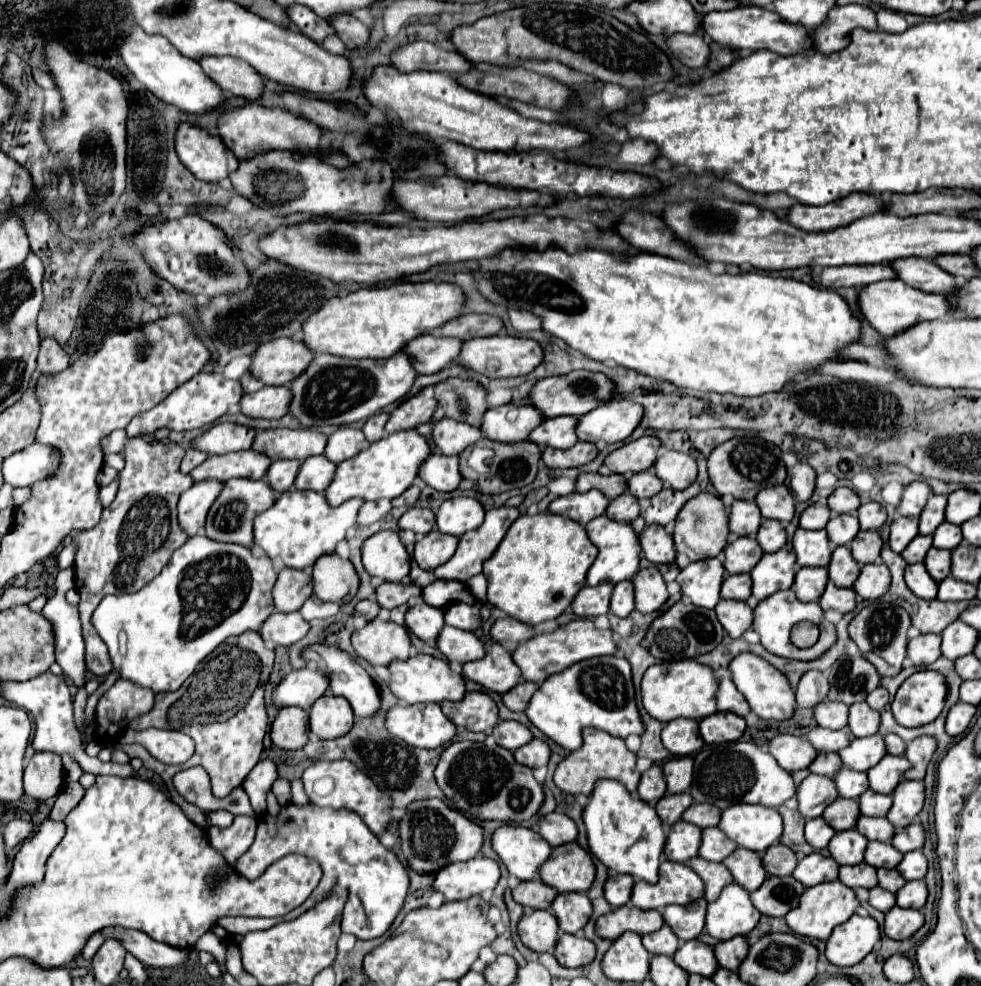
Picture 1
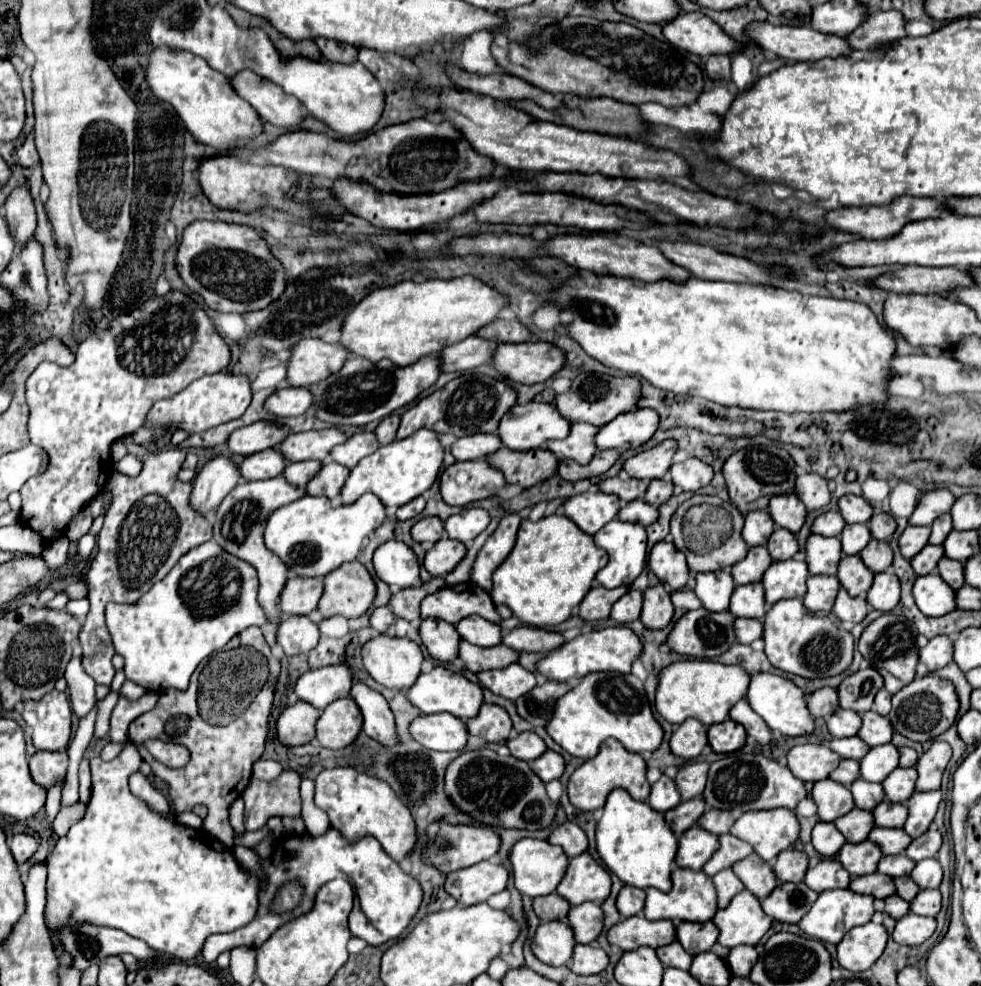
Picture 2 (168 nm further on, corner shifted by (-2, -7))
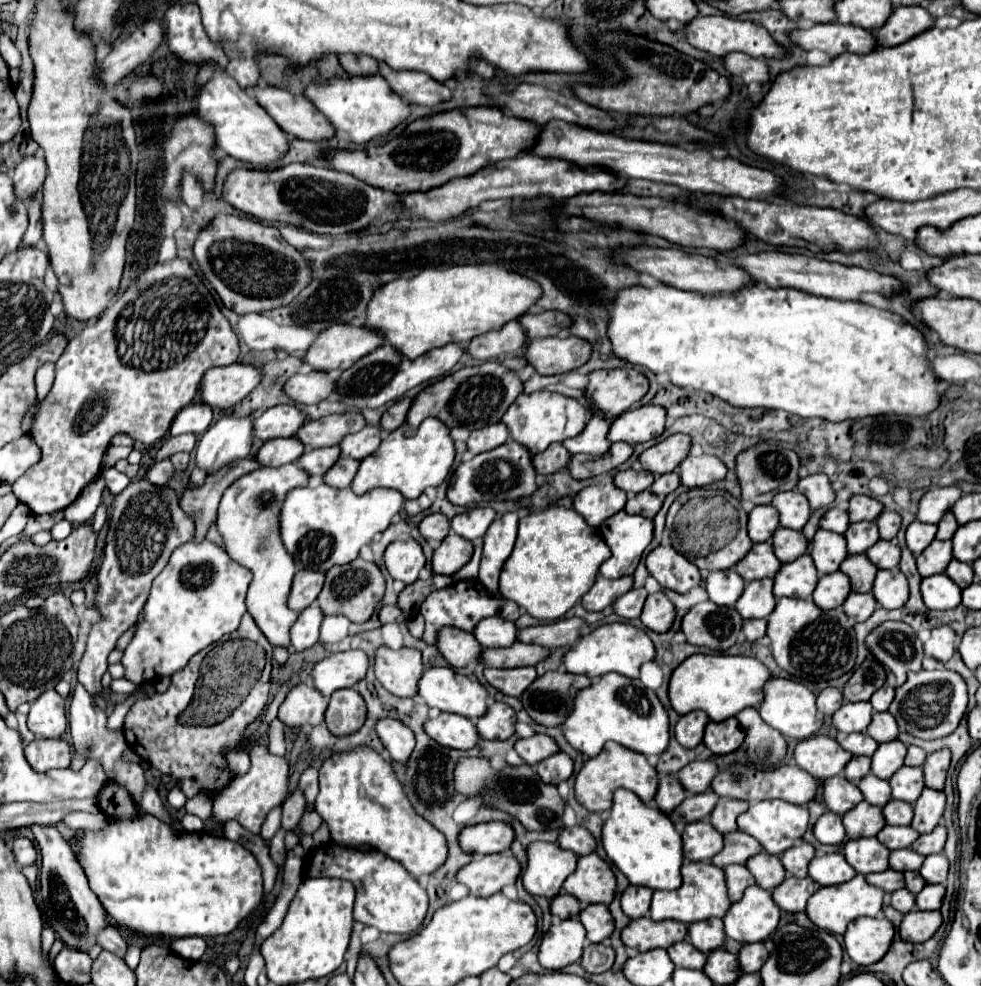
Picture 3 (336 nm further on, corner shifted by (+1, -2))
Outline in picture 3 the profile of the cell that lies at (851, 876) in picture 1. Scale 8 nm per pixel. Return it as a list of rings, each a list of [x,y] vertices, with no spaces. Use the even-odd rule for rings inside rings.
[[[886,870],[886,872],[878,872],[878,874],[868,874],[866,880],[878,888],[882,888],[884,892],[896,892],[900,888],[906,886],[904,882],[904,874],[898,870]]]

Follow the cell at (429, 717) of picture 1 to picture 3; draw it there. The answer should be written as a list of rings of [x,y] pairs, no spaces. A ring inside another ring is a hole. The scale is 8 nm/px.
[[[440,714],[424,724],[424,730],[430,738],[434,738],[442,746],[450,746],[456,750],[470,750],[478,744],[480,736],[476,724],[470,718],[458,714]]]

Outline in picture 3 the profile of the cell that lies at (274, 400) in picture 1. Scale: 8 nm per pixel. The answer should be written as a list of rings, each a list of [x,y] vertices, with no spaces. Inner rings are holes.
[[[318,370],[308,374],[296,374],[286,382],[284,392],[296,404],[318,404],[334,392],[334,380],[336,380],[334,374]]]

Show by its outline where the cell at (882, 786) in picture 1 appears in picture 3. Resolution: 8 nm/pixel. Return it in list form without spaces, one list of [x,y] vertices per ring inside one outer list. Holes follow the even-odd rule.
[[[902,766],[892,778],[890,778],[890,786],[892,786],[892,798],[896,800],[904,800],[904,802],[914,802],[918,800],[918,796],[924,790],[924,776],[922,776],[922,768],[910,768],[910,766]]]

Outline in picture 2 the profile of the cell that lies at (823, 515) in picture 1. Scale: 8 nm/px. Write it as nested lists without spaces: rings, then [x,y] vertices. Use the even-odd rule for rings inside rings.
[[[837,511],[821,513],[811,525],[811,533],[823,535],[823,537],[837,537],[841,535],[841,529],[843,529],[843,519],[841,519],[841,513]]]

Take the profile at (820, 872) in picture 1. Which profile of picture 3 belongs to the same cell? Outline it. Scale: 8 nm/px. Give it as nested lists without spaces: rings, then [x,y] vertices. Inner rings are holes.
[[[826,854],[820,858],[814,858],[810,862],[808,874],[812,880],[816,880],[820,886],[834,886],[844,884],[856,876],[854,868],[846,864],[846,858],[842,854]]]

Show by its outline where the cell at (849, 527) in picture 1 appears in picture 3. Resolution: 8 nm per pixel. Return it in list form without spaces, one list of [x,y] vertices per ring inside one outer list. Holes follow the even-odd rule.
[[[876,522],[850,524],[850,528],[846,530],[844,536],[848,540],[848,552],[850,554],[864,554],[868,548],[872,548],[880,540]]]

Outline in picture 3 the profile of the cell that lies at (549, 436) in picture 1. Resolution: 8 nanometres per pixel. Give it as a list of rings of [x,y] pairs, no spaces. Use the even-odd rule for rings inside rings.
[[[592,416],[580,436],[568,438],[562,444],[572,454],[586,452],[586,454],[592,454],[592,456],[602,456],[602,454],[606,454],[610,450],[610,442],[606,440],[608,430],[610,430],[608,420],[604,420],[600,416]]]

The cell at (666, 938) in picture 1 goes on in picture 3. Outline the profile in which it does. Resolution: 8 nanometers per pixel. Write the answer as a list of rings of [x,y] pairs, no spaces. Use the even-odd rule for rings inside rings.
[[[682,940],[678,944],[672,944],[668,948],[668,954],[672,958],[672,962],[678,968],[692,968],[692,970],[702,970],[706,964],[706,954],[698,952],[688,940]]]

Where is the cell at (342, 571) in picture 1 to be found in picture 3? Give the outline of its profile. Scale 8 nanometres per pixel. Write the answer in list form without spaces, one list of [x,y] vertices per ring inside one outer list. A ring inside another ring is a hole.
[[[356,558],[350,564],[334,566],[326,572],[326,584],[318,596],[318,604],[324,610],[324,614],[342,614],[354,624],[362,624],[370,620],[374,610],[380,606],[386,590],[386,580],[376,566],[376,562],[366,562],[362,558]]]

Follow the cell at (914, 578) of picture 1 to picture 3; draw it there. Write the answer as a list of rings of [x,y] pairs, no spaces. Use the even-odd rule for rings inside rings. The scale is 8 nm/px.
[[[946,574],[922,580],[922,598],[930,610],[950,610],[962,602],[962,590]]]

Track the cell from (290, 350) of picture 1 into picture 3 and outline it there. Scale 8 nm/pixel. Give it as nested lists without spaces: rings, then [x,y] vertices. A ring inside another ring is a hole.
[[[334,324],[310,346],[304,362],[314,366],[314,370],[342,372],[380,346],[382,336],[378,332],[368,332],[368,328],[352,324]]]

